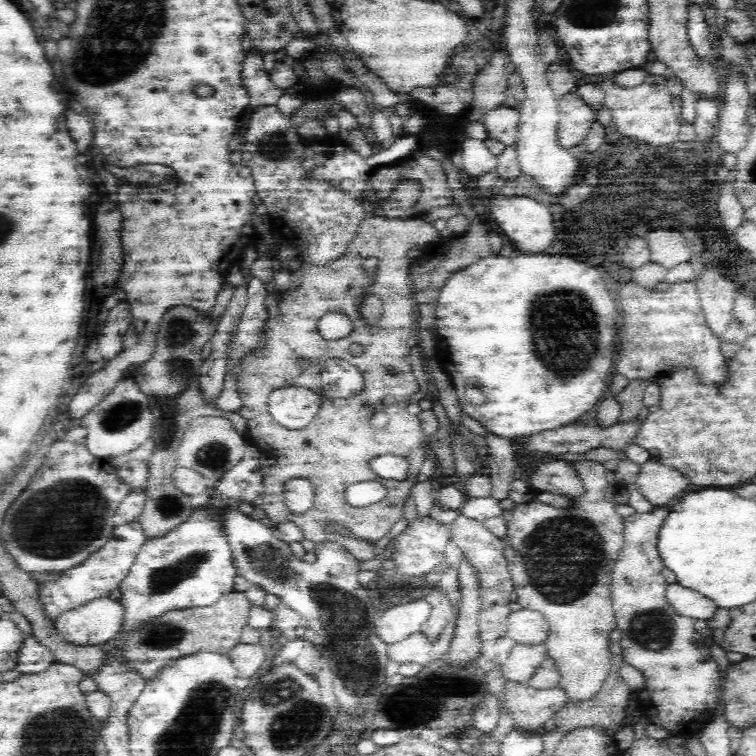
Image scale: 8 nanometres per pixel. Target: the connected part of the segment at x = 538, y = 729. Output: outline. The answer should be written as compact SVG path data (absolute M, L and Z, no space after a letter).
M510 680L506 682L504 698L504 706L510 708L514 716L514 730L530 730L532 734L542 734L544 724L568 702L568 694L562 686L536 690Z

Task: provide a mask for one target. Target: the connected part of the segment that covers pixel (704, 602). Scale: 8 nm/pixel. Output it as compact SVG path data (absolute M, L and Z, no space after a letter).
M670 584L666 588L666 600L680 616L688 616L694 622L712 618L714 612L720 608L710 598L706 598L704 594L690 590L682 584Z

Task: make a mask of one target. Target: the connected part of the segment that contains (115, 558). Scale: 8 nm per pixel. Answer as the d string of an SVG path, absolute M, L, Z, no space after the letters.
M140 522L118 526L114 530L114 536L110 538L110 542L104 548L94 552L80 566L66 570L64 578L58 580L56 584L40 586L38 592L40 592L40 600L46 608L46 614L52 616L54 620L58 620L58 616L68 612L68 610L76 610L80 606L86 606L92 600L98 600L98 598L108 598L110 592L118 590L122 580L130 574L134 560L136 560L136 554L142 550L142 544L144 544L144 532L142 532Z

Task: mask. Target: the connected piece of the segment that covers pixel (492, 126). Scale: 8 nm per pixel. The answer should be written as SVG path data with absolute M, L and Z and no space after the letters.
M502 106L484 114L484 126L490 138L506 144L516 146L520 134L520 112L514 106Z

